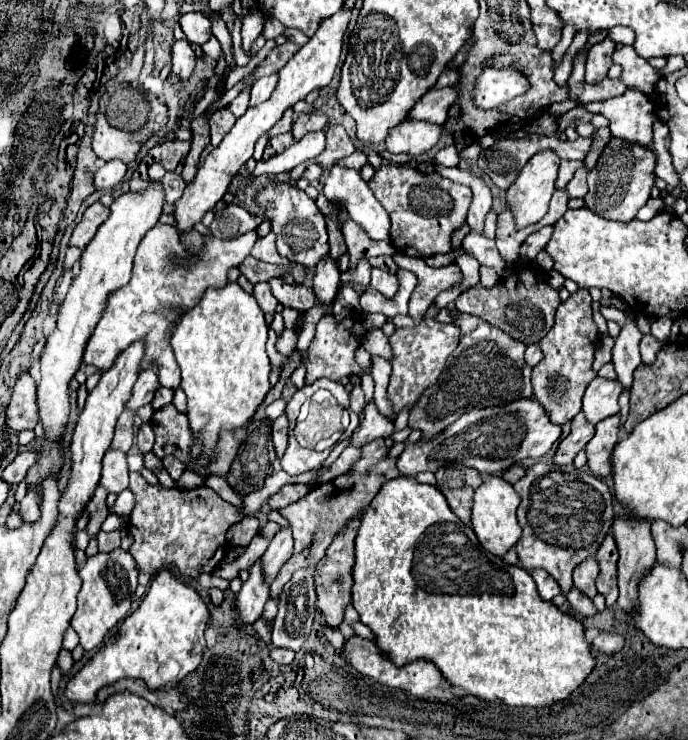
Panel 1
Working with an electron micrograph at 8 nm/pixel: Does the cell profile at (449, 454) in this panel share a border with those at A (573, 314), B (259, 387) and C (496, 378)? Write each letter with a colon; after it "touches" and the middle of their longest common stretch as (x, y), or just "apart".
A: touches (545, 412)
B: apart
C: touches (475, 409)

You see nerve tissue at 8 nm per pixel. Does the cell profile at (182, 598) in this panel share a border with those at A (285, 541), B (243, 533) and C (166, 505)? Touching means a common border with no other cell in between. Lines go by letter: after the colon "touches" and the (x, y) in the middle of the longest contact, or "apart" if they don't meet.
A: apart
B: apart
C: touches (157, 574)

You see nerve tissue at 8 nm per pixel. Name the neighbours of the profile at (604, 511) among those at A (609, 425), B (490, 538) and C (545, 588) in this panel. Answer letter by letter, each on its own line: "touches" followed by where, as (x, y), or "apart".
A: touches (594, 475)
B: touches (516, 513)
C: touches (549, 575)

